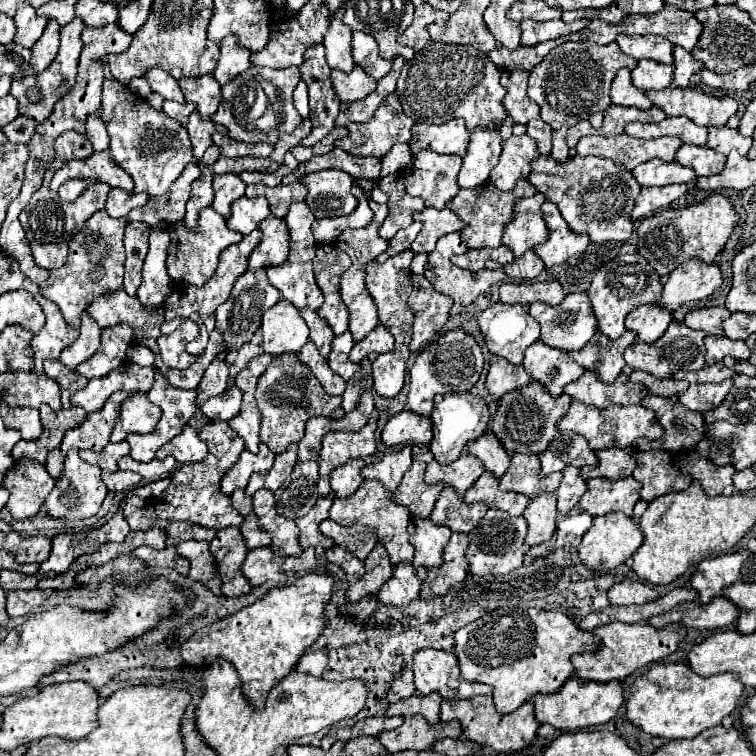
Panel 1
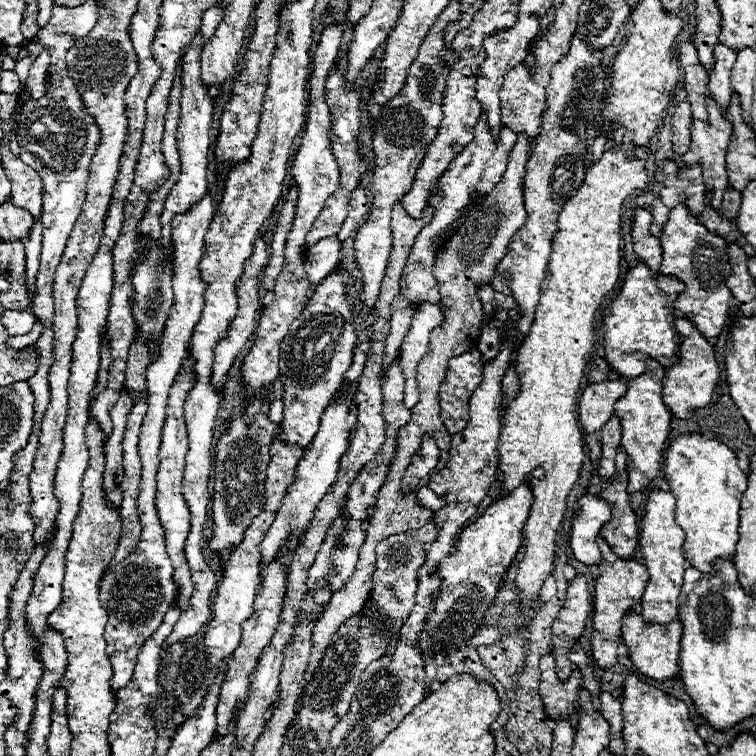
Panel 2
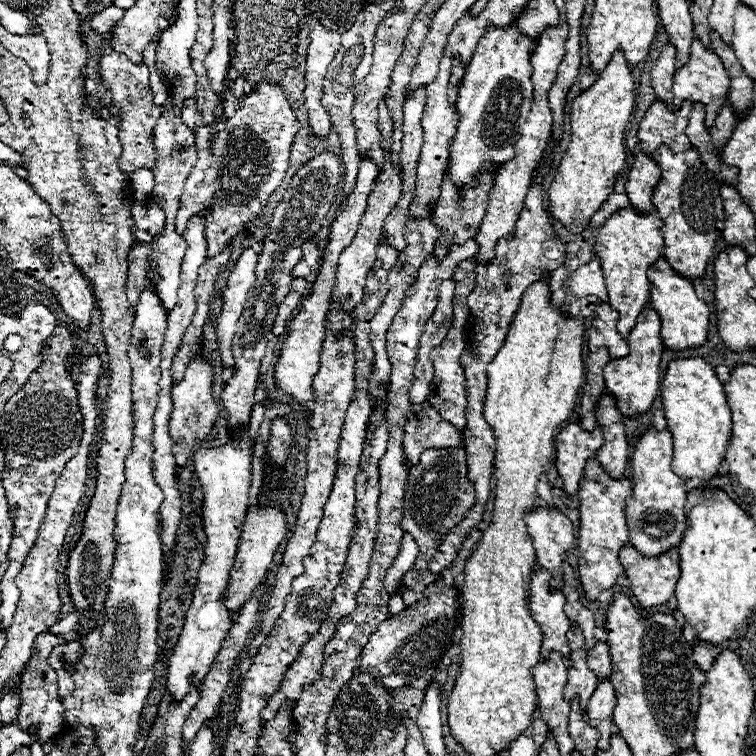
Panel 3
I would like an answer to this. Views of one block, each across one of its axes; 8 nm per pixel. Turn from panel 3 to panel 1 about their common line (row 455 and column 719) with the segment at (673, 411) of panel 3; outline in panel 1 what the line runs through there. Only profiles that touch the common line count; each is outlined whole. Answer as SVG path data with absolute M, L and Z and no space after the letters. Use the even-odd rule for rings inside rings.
M654 664L630 686L626 716L632 724L652 736L668 740L694 738L708 728L720 726L720 722L736 710L742 692L744 684L734 672L698 676L688 664Z

